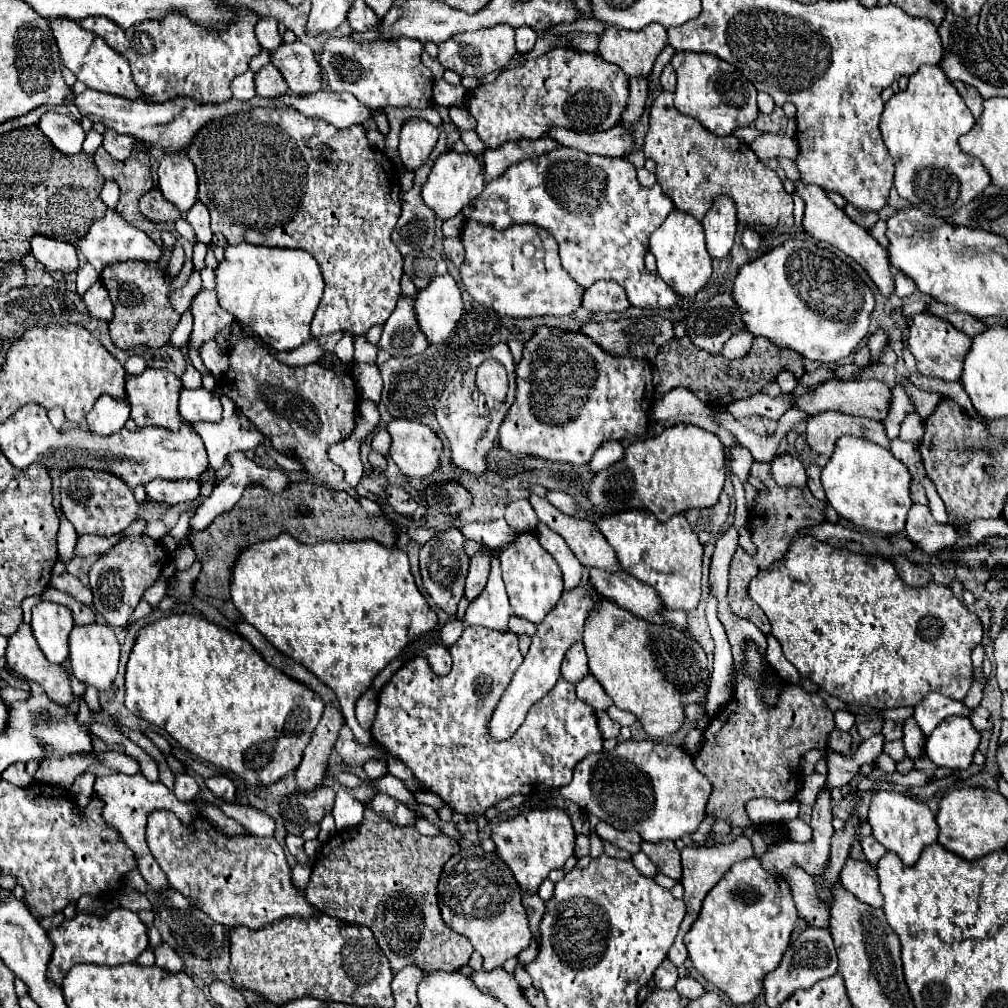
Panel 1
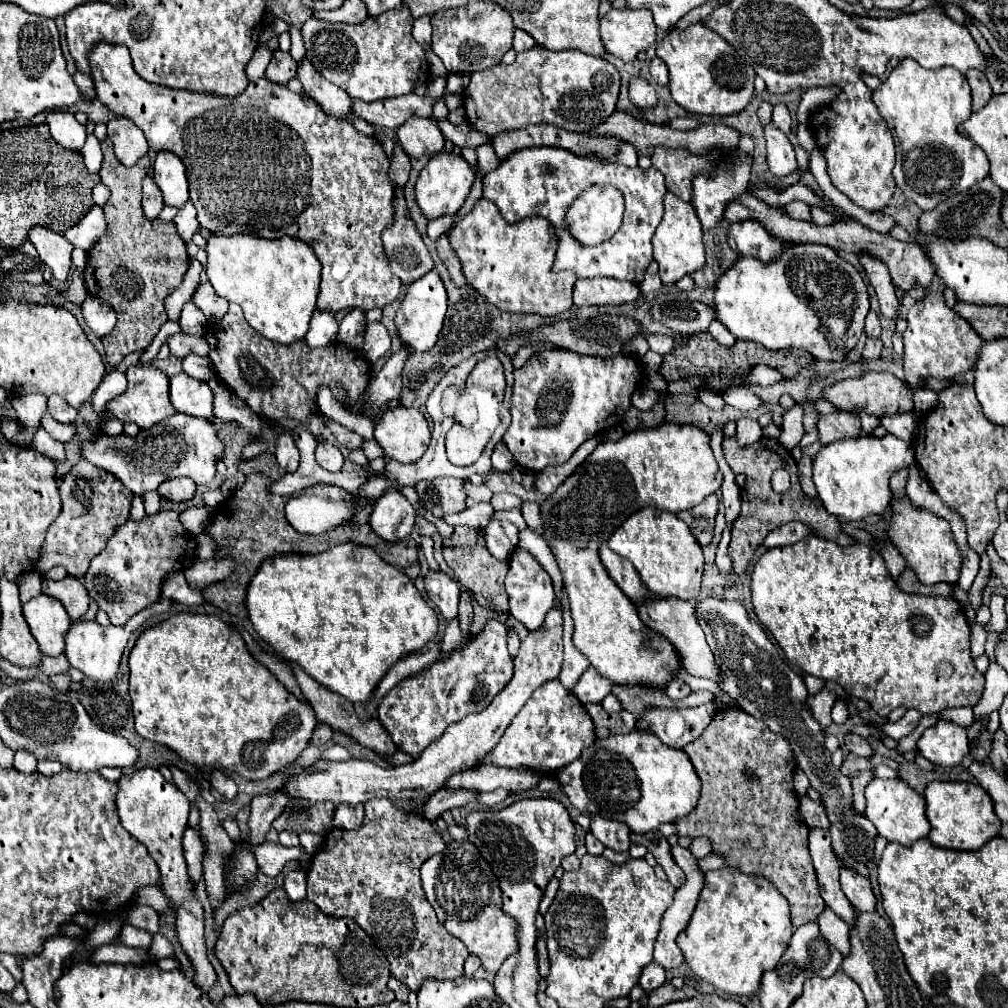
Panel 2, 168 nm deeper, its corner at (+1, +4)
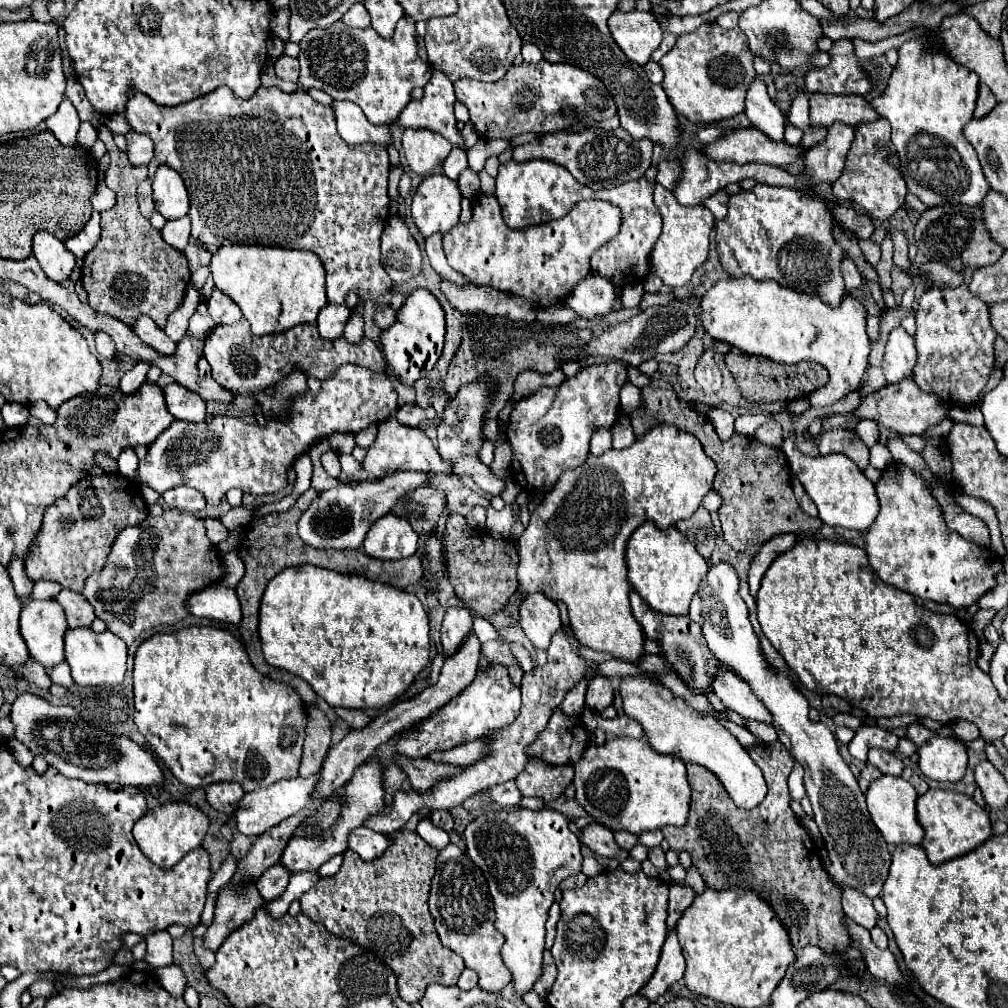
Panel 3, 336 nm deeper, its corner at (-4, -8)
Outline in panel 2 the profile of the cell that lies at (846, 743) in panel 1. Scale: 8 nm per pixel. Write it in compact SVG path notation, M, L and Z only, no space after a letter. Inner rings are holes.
M847 733L847 735L843 737L843 745L845 745L851 753L855 753L855 755L861 755L861 757L867 757L867 759L873 755L867 739L863 739L863 737L855 735L855 733Z

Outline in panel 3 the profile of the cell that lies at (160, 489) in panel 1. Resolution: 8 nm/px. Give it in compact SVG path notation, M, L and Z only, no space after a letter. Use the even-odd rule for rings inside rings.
M178 485L174 489L168 489L162 495L162 501L168 507L180 509L180 511L186 511L186 513L198 513L206 507L204 495L198 489L192 489L192 487L186 487L186 485Z

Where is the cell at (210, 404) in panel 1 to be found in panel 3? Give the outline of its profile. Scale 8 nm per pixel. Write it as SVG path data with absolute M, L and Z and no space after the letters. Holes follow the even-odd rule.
M170 383L164 387L164 399L168 411L180 421L200 423L206 419L206 403L198 393L192 393L180 383Z

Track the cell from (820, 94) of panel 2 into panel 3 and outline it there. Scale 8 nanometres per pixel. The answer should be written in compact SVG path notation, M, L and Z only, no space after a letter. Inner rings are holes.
M928 31L920 37L906 41L898 49L898 63L892 69L884 95L870 101L872 107L882 117L892 121L892 143L900 155L900 171L908 185L908 191L912 191L928 207L938 207L944 203L976 205L984 199L984 195L990 189L980 169L976 151L962 135L964 125L972 119L976 107L976 95L978 95L978 75L966 69L964 65L956 63L946 51L932 47L930 31Z

